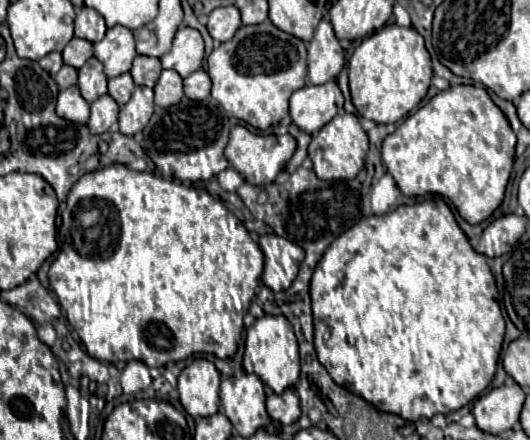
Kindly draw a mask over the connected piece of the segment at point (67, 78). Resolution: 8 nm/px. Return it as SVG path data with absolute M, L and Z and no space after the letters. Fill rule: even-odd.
M62 66L60 72L54 76L54 80L56 80L56 84L58 84L60 90L64 90L68 86L74 86L76 78L78 78L78 70L72 68L72 66Z

